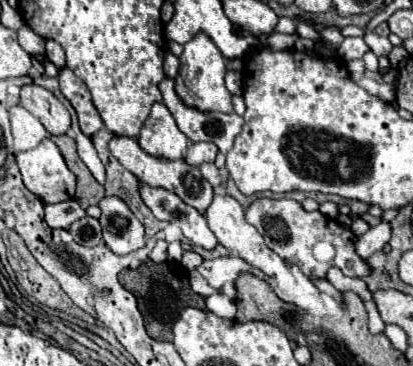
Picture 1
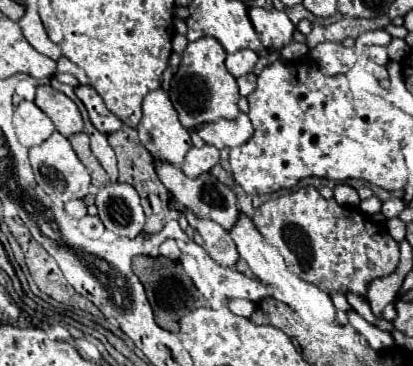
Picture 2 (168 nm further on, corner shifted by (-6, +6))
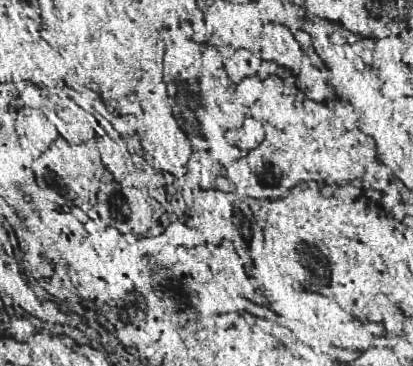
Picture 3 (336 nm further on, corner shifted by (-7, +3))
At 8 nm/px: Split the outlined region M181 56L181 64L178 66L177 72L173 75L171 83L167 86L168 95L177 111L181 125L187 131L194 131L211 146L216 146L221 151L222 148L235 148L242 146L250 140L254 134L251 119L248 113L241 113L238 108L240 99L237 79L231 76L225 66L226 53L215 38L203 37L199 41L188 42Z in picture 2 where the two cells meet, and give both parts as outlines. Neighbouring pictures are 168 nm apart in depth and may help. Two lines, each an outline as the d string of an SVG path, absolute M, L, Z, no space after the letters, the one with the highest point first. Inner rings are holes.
M203 37L199 41L188 42L180 56L181 64L167 90L181 125L187 131L195 131L198 126L221 118L236 120L241 115L238 108L240 93L237 79L229 74L225 66L226 53L223 46L215 38Z
M241 113L236 120L221 118L219 121L198 126L194 132L197 132L204 142L221 151L222 148L235 148L245 144L252 138L254 128L248 113Z

